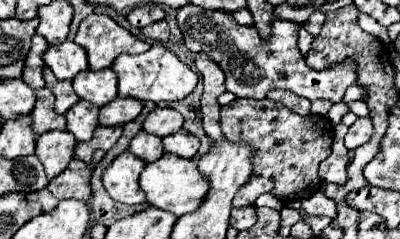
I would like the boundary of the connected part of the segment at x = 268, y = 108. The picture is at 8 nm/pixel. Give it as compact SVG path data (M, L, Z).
M235 99L221 109L221 127L229 141L245 141L253 147L255 171L249 183L235 195L233 207L253 205L263 193L271 193L281 201L291 201L295 197L305 199L319 191L321 179L317 175L317 167L327 159L327 149L331 147L331 125L325 117L303 117L271 99Z

